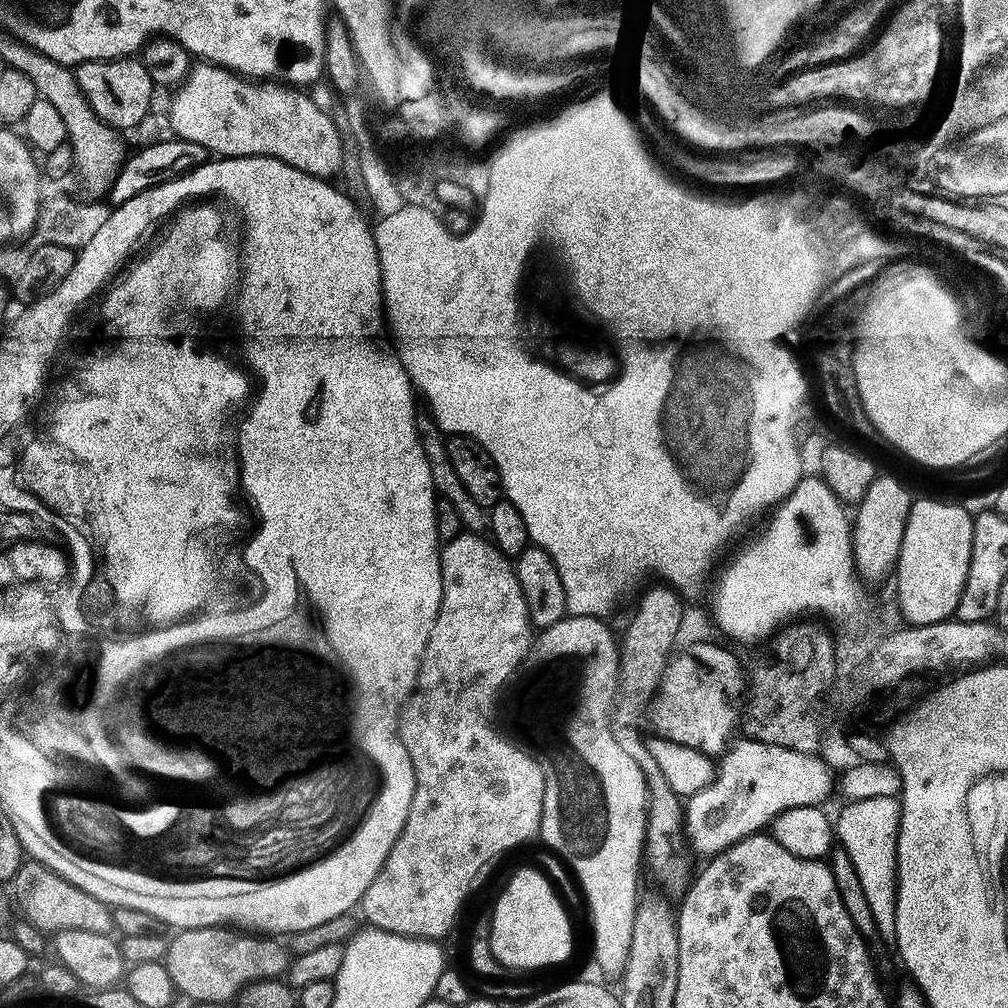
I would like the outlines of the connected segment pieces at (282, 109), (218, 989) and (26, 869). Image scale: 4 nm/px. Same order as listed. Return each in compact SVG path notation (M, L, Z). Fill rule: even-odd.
M200 62L175 89L176 97L172 100L168 120L172 123L173 130L182 139L189 140L200 148L209 148L217 157L269 156L278 158L311 176L332 178L332 175L340 168L342 135L336 129L331 117L318 110L311 95L304 93L303 96L300 92L303 91L292 86L285 86L280 82L253 82L218 64Z
M231 927L186 928L166 944L166 963L177 993L200 1004L224 1004L258 980L276 978L287 969L290 957L276 938L261 938Z
M31 858L25 859L16 877L10 881L10 888L15 907L17 904L24 911L24 916L28 919L25 921L41 934L90 930L90 934L106 936L113 931L109 905L98 902L98 898L86 894L86 890L78 890L74 882L66 882L66 879L60 877L54 870L48 869L42 862Z

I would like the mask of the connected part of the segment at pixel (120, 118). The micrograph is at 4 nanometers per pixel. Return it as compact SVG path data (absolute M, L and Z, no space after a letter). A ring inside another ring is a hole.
M121 58L119 60L88 60L85 64L75 65L76 81L94 114L98 114L100 120L107 122L110 127L117 130L124 128L136 128L148 116L152 108L152 90L154 83L147 66L140 58Z

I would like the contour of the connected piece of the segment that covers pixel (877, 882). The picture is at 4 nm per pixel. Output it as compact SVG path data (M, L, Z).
M866 798L843 805L840 817L834 820L834 836L844 843L852 868L856 871L856 884L871 890L868 901L876 915L876 926L881 937L891 937L896 930L896 835L900 829L900 801L890 798Z

